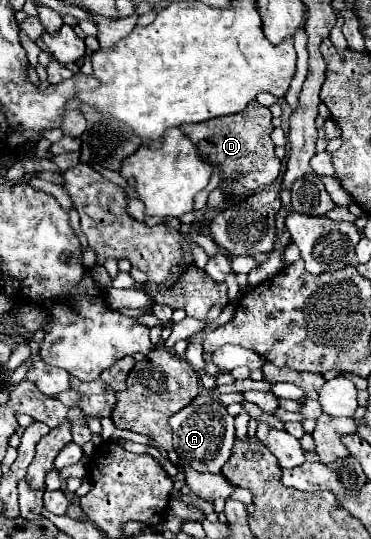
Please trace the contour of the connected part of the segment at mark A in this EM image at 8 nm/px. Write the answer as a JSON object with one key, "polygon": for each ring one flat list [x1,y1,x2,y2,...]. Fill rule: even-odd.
{"polygon":[[200,393,180,409,176,415,170,417,170,427,174,435,174,451,180,459,184,459,192,469,200,473,220,473,222,465,230,459,234,447,234,417,228,415,226,407,212,397,210,393]]}

